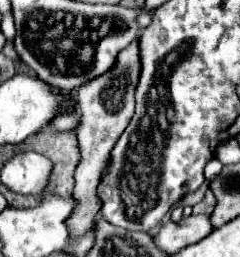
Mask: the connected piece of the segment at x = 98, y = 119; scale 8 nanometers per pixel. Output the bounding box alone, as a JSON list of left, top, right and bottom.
[70,40,140,234]

